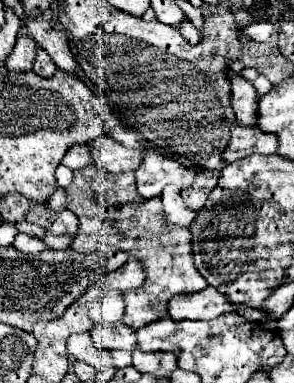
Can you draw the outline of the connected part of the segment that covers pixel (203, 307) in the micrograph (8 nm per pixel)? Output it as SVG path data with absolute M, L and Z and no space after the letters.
M206 286L200 294L180 294L168 302L168 314L174 320L212 320L224 312L234 312L238 306L228 302L214 286Z

